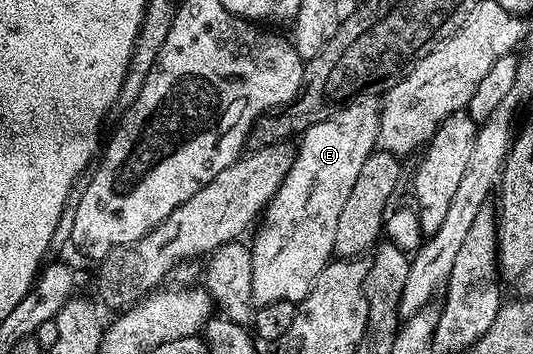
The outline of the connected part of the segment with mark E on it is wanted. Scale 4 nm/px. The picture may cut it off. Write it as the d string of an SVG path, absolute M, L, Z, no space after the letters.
M352 101L346 107L342 107L339 111L334 111L329 117L325 117L325 121L317 121L317 125L308 127L302 132L300 143L297 143L295 153L295 164L291 167L286 178L283 179L283 186L279 188L279 192L271 198L271 202L267 204L261 215L261 223L264 227L255 235L255 243L250 244L251 260L253 261L253 281L251 282L251 297L256 304L262 305L269 301L289 301L298 304L309 293L309 289L313 289L313 285L317 281L317 277L321 273L321 269L325 269L327 264L332 262L333 252L335 250L335 238L337 237L337 220L341 217L341 208L345 206L345 200L349 198L349 193L353 189L353 185L357 181L357 173L361 173L361 165L365 165L365 161L371 156L372 151L376 150L379 139L379 116L374 106L363 103L367 101Z

